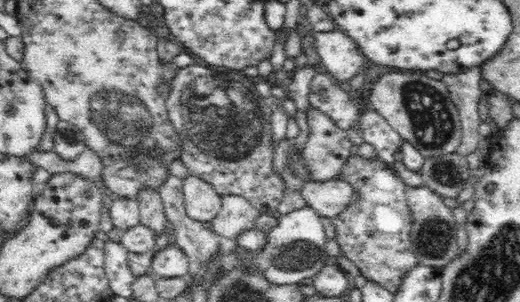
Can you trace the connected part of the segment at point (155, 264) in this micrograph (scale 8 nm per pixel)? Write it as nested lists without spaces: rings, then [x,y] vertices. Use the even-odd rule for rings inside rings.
[[[173,245],[153,256],[150,271],[156,278],[177,278],[187,276],[190,266],[188,256]]]

